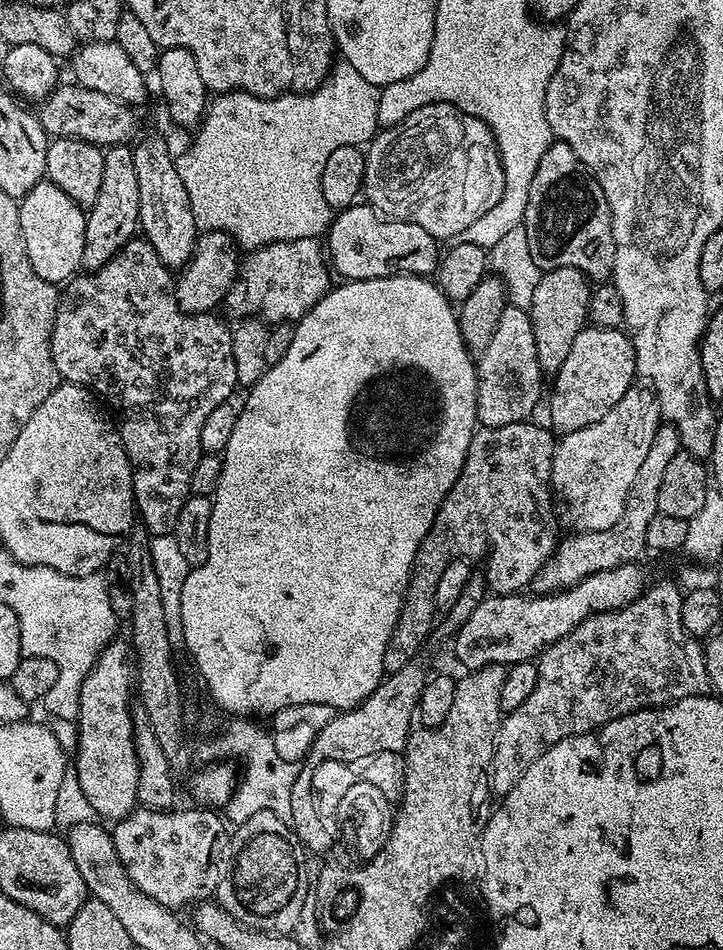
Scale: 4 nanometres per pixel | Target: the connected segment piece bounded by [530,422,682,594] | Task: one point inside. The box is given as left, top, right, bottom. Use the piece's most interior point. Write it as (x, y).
(581, 555)

